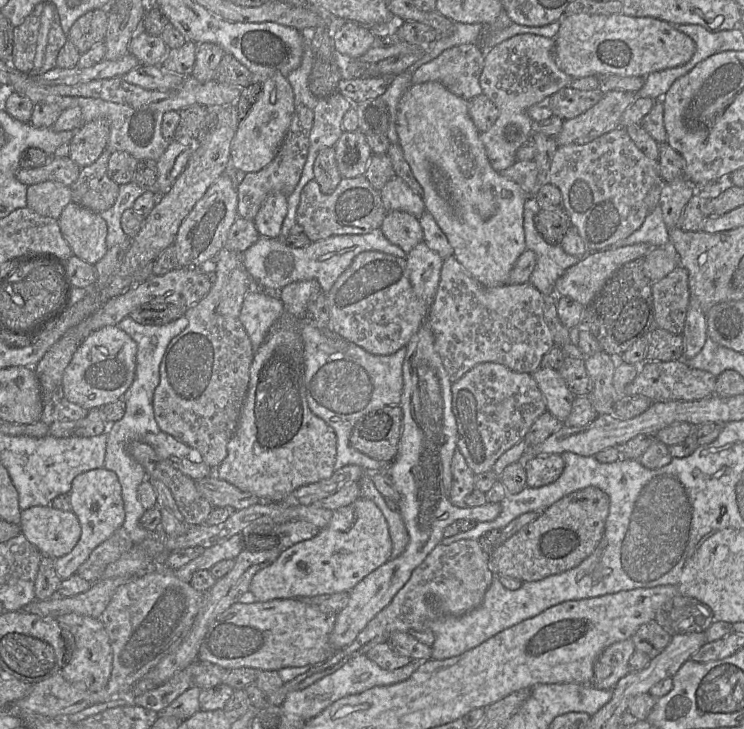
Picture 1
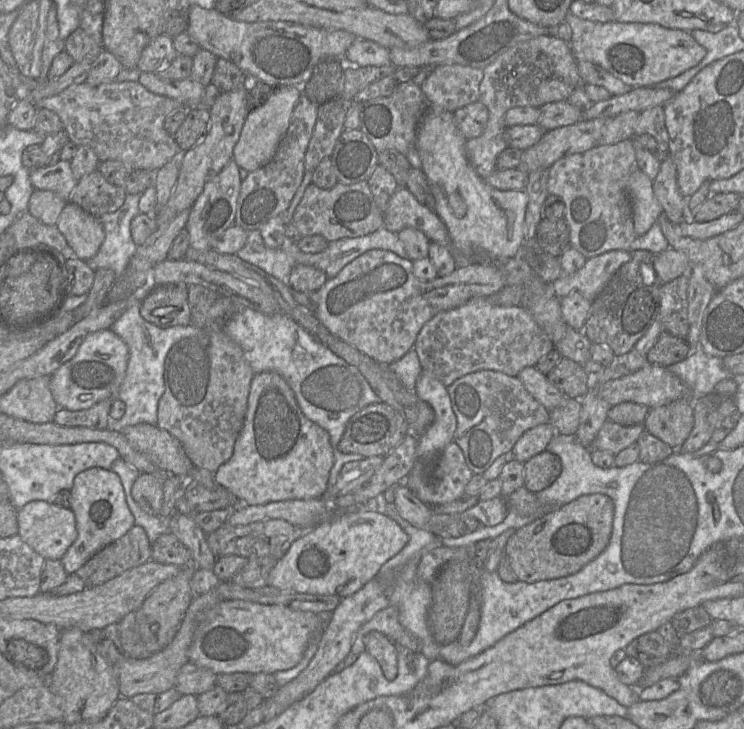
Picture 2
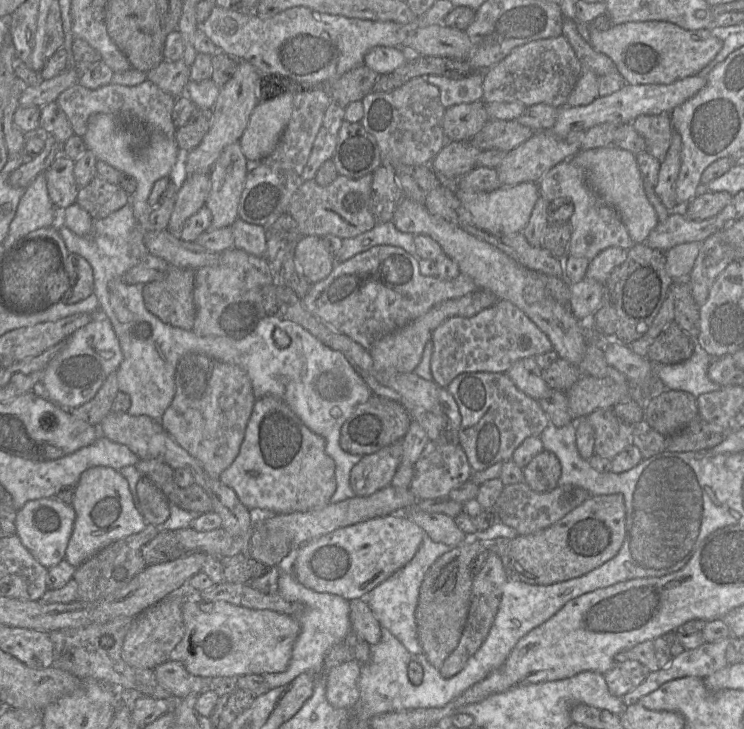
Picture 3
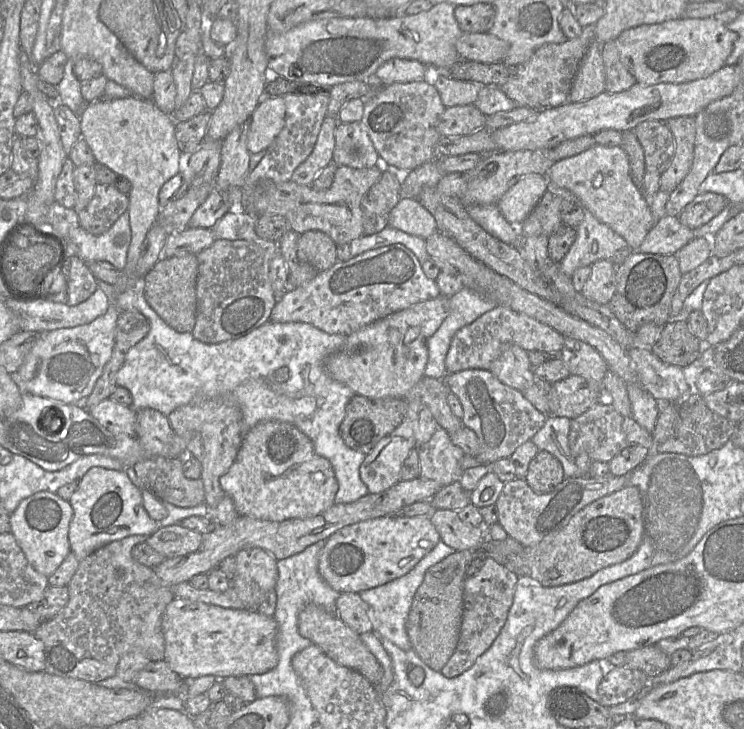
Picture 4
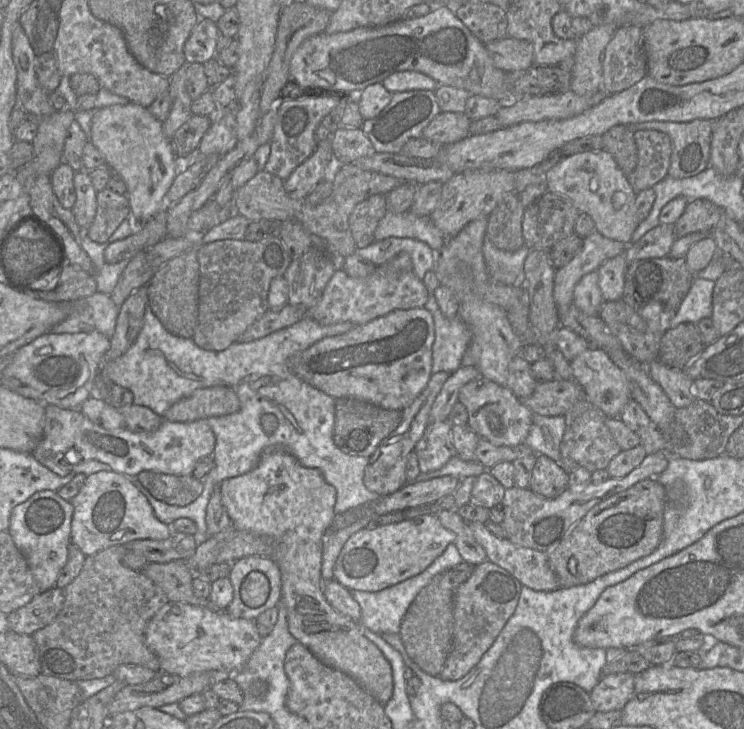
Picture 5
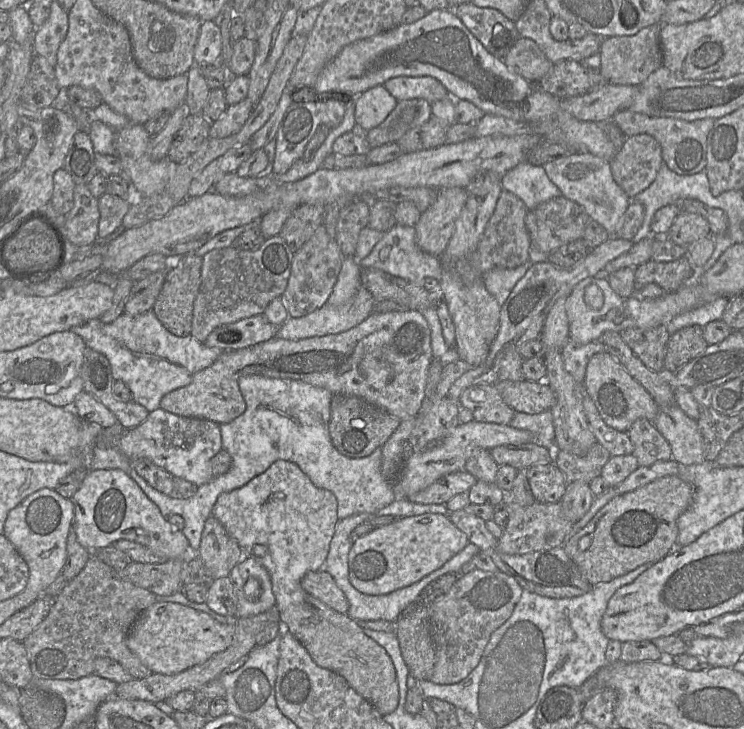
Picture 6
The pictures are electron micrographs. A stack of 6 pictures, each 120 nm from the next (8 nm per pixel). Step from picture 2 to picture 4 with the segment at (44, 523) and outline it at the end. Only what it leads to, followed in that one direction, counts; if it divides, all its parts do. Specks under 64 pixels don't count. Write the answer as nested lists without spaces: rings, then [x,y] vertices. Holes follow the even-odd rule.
[[[40,491],[20,501],[10,515],[10,532],[29,563],[46,577],[52,575],[71,552],[68,534],[73,509],[56,492]]]

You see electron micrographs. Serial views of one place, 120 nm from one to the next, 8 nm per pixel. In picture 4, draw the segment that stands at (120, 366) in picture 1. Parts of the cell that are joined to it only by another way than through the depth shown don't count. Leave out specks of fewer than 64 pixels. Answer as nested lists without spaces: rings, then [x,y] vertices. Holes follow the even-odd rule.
[[[111,302],[106,313],[89,324],[42,332],[17,374],[14,374],[20,389],[37,396],[83,406],[83,401],[92,392],[112,355],[119,313],[115,303]]]

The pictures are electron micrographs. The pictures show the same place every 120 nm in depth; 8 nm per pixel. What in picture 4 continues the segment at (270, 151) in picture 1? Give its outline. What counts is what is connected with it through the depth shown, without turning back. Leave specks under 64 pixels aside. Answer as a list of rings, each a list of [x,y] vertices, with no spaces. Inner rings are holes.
[[[265,96],[249,119],[247,149],[250,153],[266,151],[285,124],[284,97]]]

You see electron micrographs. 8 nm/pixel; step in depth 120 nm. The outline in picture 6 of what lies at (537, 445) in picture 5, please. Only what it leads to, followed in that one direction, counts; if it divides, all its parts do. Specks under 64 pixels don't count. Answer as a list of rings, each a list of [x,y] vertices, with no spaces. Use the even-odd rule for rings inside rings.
[[[550,410],[538,414],[515,412],[510,425],[516,429],[532,432],[534,435],[533,443],[554,451],[555,431]]]

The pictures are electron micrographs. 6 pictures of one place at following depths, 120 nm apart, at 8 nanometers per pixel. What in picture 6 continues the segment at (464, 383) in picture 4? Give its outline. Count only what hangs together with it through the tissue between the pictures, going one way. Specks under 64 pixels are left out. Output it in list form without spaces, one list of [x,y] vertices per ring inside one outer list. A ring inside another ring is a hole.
[[[477,384],[465,389],[458,403],[461,407],[470,410],[473,420],[477,422],[510,425],[515,411],[502,399],[493,384]]]

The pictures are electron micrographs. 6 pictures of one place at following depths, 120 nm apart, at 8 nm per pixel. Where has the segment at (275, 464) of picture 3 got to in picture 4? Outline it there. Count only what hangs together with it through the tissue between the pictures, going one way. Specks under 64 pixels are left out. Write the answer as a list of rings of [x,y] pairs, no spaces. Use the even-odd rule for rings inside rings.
[[[282,421],[260,422],[244,435],[235,461],[220,477],[220,485],[233,500],[240,516],[269,521],[317,516],[334,505],[338,492],[338,482],[331,463],[316,454],[312,441],[303,432]]]

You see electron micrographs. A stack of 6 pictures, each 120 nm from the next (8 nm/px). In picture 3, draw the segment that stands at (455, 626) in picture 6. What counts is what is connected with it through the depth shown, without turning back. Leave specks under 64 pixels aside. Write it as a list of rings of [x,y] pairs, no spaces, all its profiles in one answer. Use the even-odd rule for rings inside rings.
[[[490,553],[481,571],[474,576],[466,625],[458,646],[447,657],[439,669],[442,677],[451,678],[459,673],[465,667],[469,658],[472,657],[481,647],[493,625],[502,599],[503,587],[508,579],[509,577],[501,558],[496,553]]]

